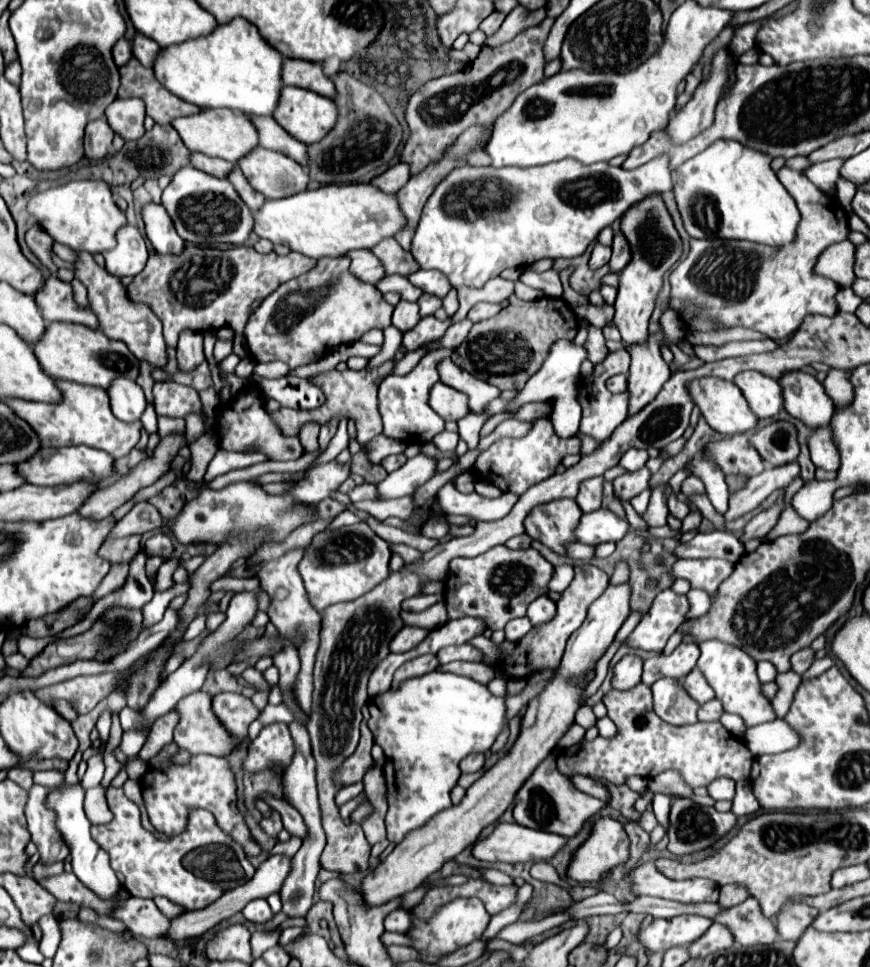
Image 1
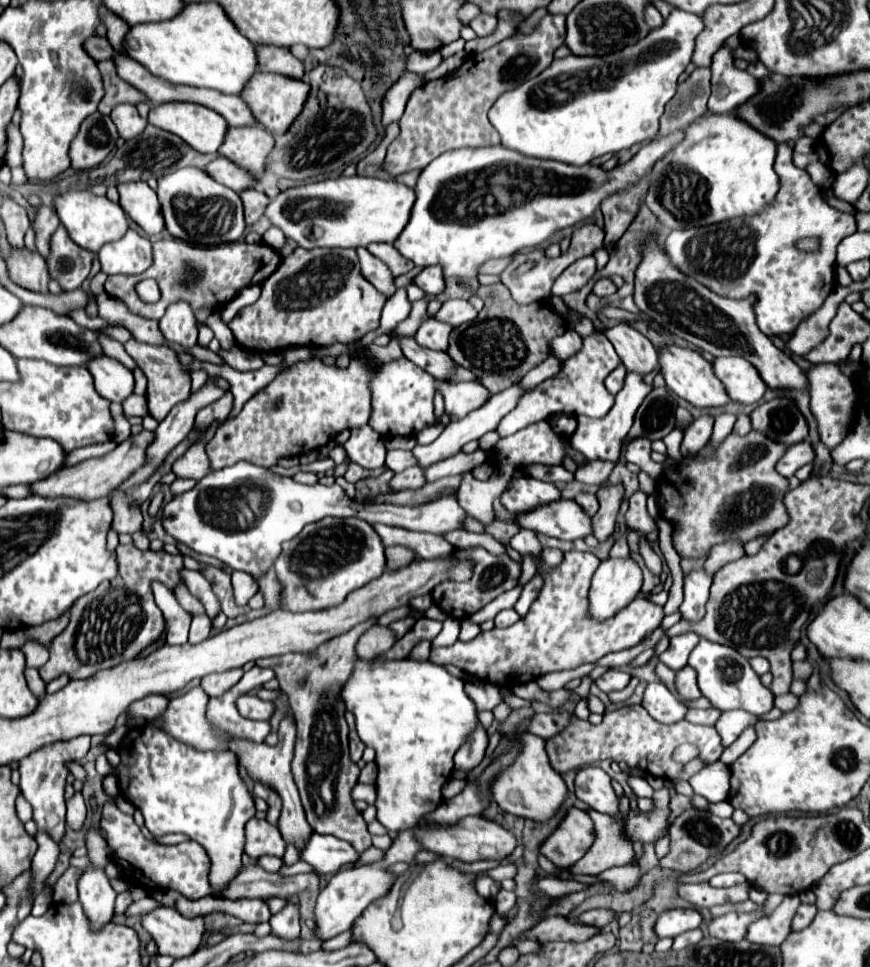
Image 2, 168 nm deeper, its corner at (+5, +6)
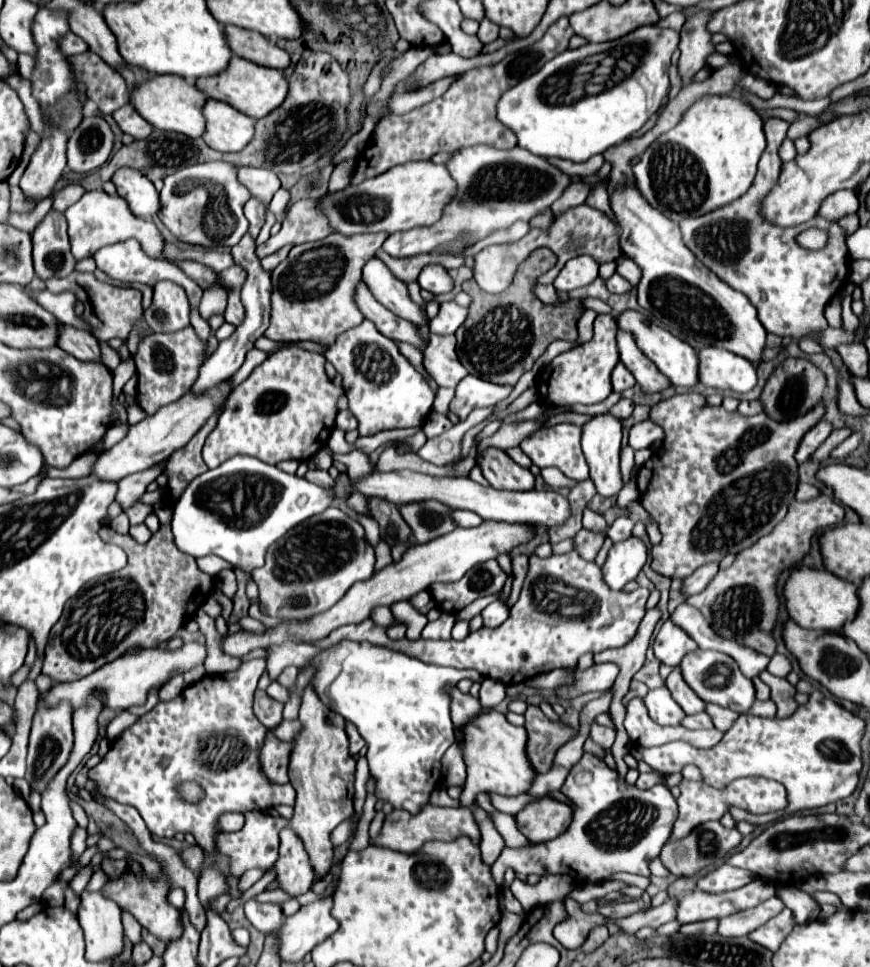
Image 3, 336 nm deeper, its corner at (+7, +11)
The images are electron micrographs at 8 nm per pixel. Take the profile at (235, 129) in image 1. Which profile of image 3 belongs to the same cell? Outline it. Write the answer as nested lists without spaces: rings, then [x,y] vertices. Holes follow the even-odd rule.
[[[151,75],[147,81],[139,81],[131,93],[133,107],[155,129],[177,131],[187,137],[201,137],[201,133],[203,133],[201,109],[203,109],[205,101],[207,101],[207,97],[193,83],[189,83],[177,75]]]

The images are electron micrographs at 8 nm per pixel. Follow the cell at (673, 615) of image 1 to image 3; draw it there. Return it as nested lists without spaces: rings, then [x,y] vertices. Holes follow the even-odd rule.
[[[575,551],[551,555],[547,559],[531,555],[521,595],[509,609],[509,619],[495,629],[481,627],[479,631],[469,633],[463,641],[391,641],[383,627],[375,625],[371,619],[365,619],[357,625],[343,625],[311,645],[327,649],[341,639],[369,641],[373,645],[407,653],[409,657],[417,657],[425,663],[453,669],[475,669],[483,677],[501,681],[505,685],[517,685],[539,673],[575,667],[583,653],[599,653],[611,647],[627,645],[635,637],[637,627],[645,617],[647,597],[647,589],[635,589],[631,593],[611,591],[605,585],[599,567],[595,563],[581,561]],[[575,611],[589,613],[585,617],[575,617]]]

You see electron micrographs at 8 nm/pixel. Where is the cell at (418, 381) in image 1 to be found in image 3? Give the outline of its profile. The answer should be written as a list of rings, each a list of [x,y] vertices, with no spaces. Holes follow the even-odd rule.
[[[371,321],[341,333],[333,345],[325,351],[325,359],[333,363],[341,375],[345,395],[349,399],[349,411],[357,417],[359,435],[375,435],[385,429],[419,427],[429,417],[433,407],[433,391],[415,371],[415,367],[399,353],[399,347],[389,337],[381,335]]]

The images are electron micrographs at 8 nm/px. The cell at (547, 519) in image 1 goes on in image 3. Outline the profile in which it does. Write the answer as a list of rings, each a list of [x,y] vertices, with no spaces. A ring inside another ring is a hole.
[[[487,447],[483,453],[479,453],[477,465],[483,477],[495,489],[529,491],[535,485],[535,477],[531,475],[531,471],[517,465],[505,451],[497,447]]]

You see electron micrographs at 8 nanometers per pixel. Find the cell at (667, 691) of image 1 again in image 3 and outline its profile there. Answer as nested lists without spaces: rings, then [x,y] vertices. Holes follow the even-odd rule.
[[[667,687],[651,689],[645,695],[645,705],[649,709],[649,717],[659,725],[681,725],[681,719],[685,713],[681,713],[681,707],[673,701]]]

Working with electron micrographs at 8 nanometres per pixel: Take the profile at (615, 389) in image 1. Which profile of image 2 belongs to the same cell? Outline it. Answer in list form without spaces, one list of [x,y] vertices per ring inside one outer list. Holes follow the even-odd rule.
[[[619,364],[619,366],[605,378],[605,386],[607,386],[607,390],[609,390],[611,394],[617,394],[617,392],[623,388],[623,378],[625,378],[625,374],[627,374],[625,366]]]

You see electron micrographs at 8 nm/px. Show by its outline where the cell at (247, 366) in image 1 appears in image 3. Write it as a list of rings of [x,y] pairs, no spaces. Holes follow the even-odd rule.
[[[127,239],[127,241],[121,241],[121,243],[113,243],[113,245],[107,245],[103,249],[99,249],[95,255],[93,255],[95,263],[97,263],[97,269],[101,269],[103,273],[107,273],[111,279],[115,281],[121,281],[121,283],[143,283],[143,285],[155,285],[157,281],[163,281],[163,279],[169,279],[173,283],[179,283],[183,285],[183,289],[187,291],[189,295],[189,301],[191,305],[199,305],[201,301],[201,295],[203,291],[189,279],[185,277],[185,273],[181,273],[173,263],[167,263],[167,261],[153,261],[151,257],[145,255],[145,251],[141,249],[141,243],[139,241],[133,241],[133,239]]]

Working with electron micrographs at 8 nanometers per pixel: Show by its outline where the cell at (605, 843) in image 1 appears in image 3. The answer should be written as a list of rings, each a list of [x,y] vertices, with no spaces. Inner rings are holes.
[[[543,797],[543,799],[531,801],[525,809],[517,813],[515,819],[517,819],[519,831],[531,843],[543,843],[561,835],[569,827],[573,819],[573,811],[565,803]]]

